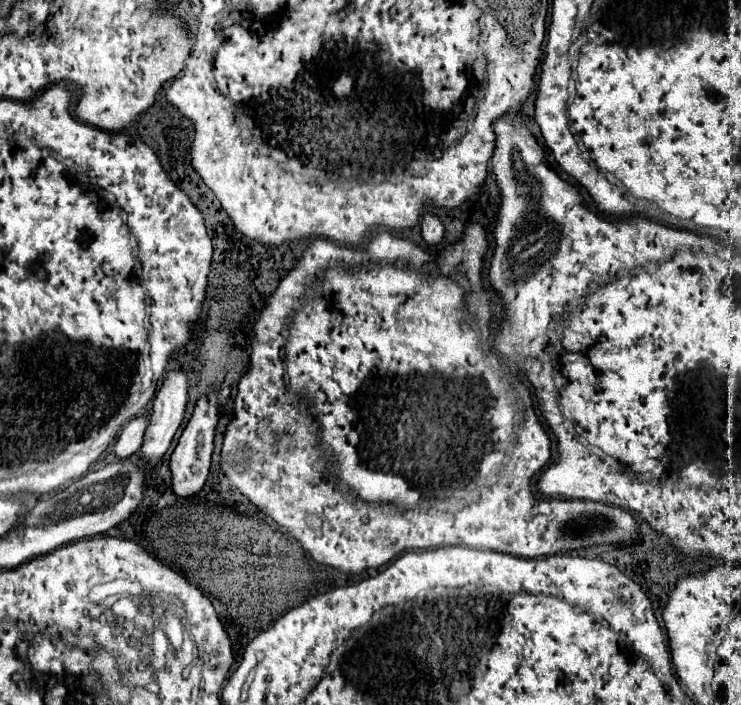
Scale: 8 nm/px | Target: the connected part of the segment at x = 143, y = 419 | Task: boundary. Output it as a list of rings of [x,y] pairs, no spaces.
[[[150,414],[138,416],[138,418],[130,420],[130,422],[124,426],[124,430],[122,430],[122,434],[118,436],[118,442],[116,442],[116,446],[114,446],[114,452],[116,452],[118,458],[128,458],[128,456],[132,456],[134,452],[140,450],[142,440],[144,440],[142,436],[144,436],[148,424],[150,424]]]

